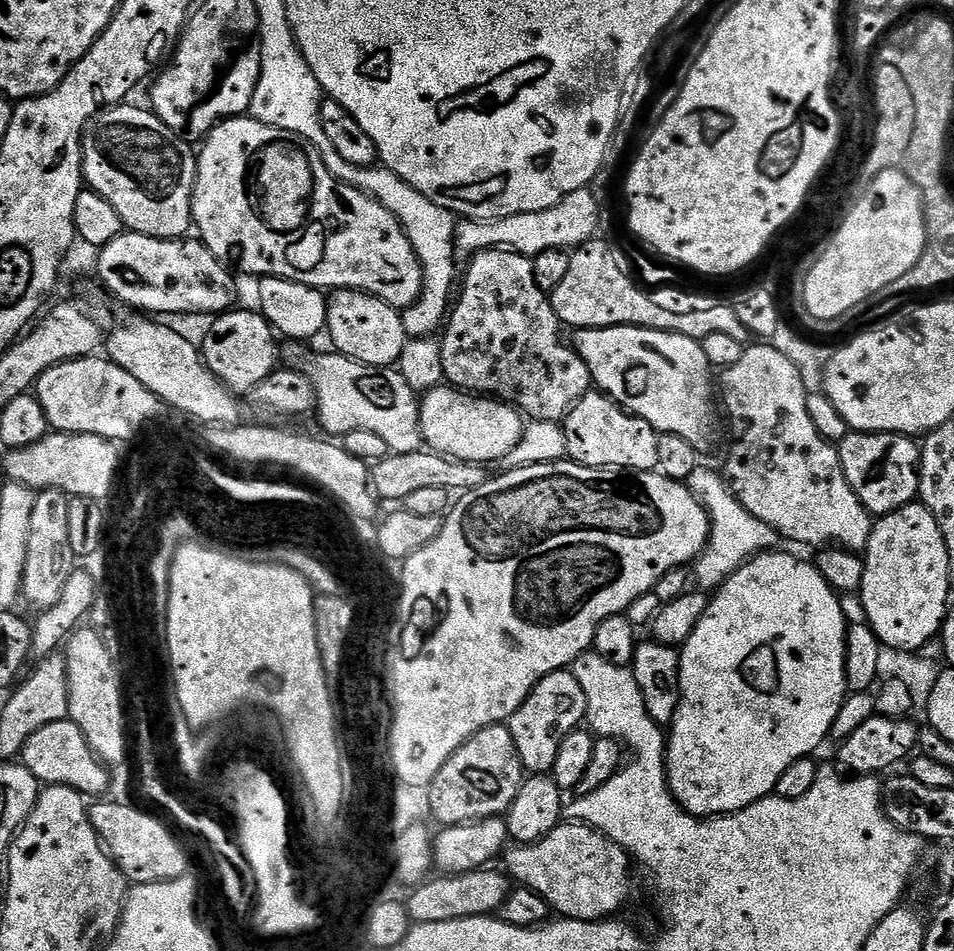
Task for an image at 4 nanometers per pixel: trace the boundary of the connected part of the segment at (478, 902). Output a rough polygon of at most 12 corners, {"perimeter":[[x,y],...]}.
{"perimeter":[[485,866],[440,874],[405,903],[416,924],[492,916],[514,888]]}

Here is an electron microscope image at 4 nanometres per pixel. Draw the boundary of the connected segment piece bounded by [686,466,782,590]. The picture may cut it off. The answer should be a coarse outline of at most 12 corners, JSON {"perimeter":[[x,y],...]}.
{"perimeter":[[717,469],[686,483],[708,511],[694,561],[701,589],[721,588],[780,533],[754,518]]}

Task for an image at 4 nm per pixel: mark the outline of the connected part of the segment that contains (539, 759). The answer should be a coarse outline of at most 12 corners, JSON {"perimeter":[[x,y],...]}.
{"perimeter":[[575,671],[534,686],[506,727],[528,774],[548,774],[585,723]]}

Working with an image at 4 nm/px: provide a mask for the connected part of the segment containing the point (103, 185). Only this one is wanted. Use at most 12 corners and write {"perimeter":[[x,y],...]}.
{"perimeter":[[147,107],[101,111],[84,179],[131,231],[193,227],[197,153]]}

